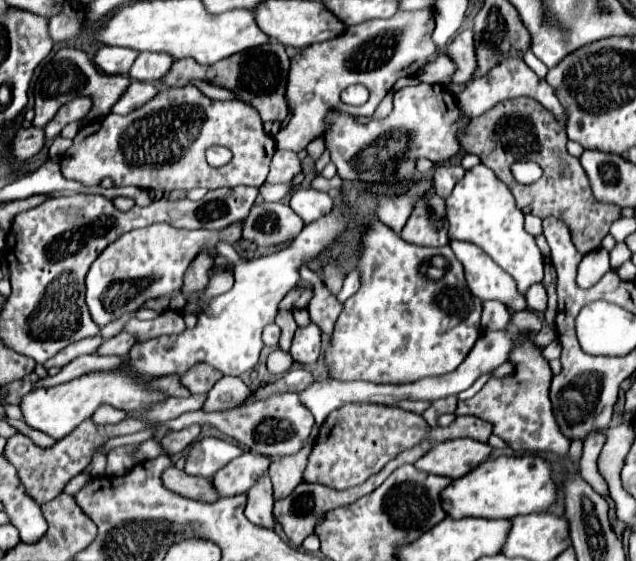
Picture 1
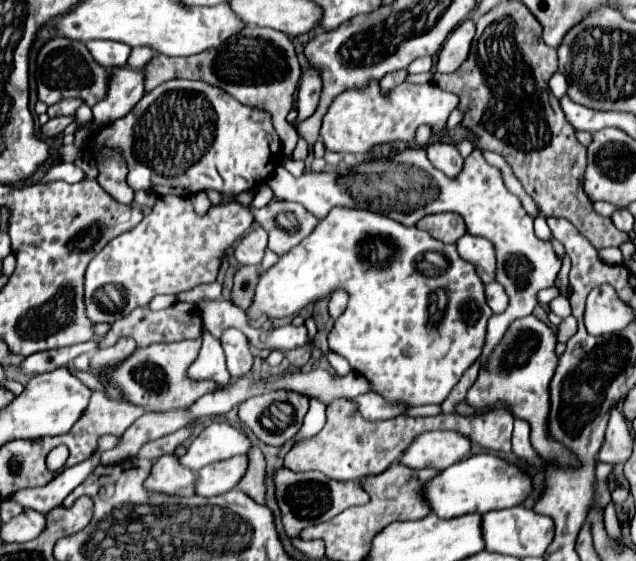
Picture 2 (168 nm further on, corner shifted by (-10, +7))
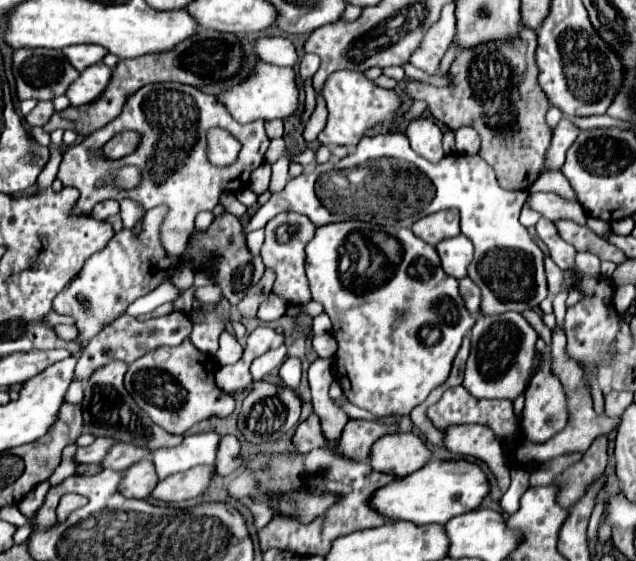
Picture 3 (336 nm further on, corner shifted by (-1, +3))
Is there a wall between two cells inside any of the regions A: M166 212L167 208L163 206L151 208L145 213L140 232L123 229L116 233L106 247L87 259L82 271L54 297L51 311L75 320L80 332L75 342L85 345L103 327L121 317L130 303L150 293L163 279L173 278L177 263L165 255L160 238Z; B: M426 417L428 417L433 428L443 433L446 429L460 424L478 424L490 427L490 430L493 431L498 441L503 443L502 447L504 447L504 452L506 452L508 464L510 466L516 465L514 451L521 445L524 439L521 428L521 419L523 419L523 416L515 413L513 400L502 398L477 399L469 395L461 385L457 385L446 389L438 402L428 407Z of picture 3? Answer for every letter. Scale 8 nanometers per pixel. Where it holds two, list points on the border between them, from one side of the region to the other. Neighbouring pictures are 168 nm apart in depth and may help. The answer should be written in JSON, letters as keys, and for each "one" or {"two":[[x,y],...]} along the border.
{"A":"one","B":"one"}

